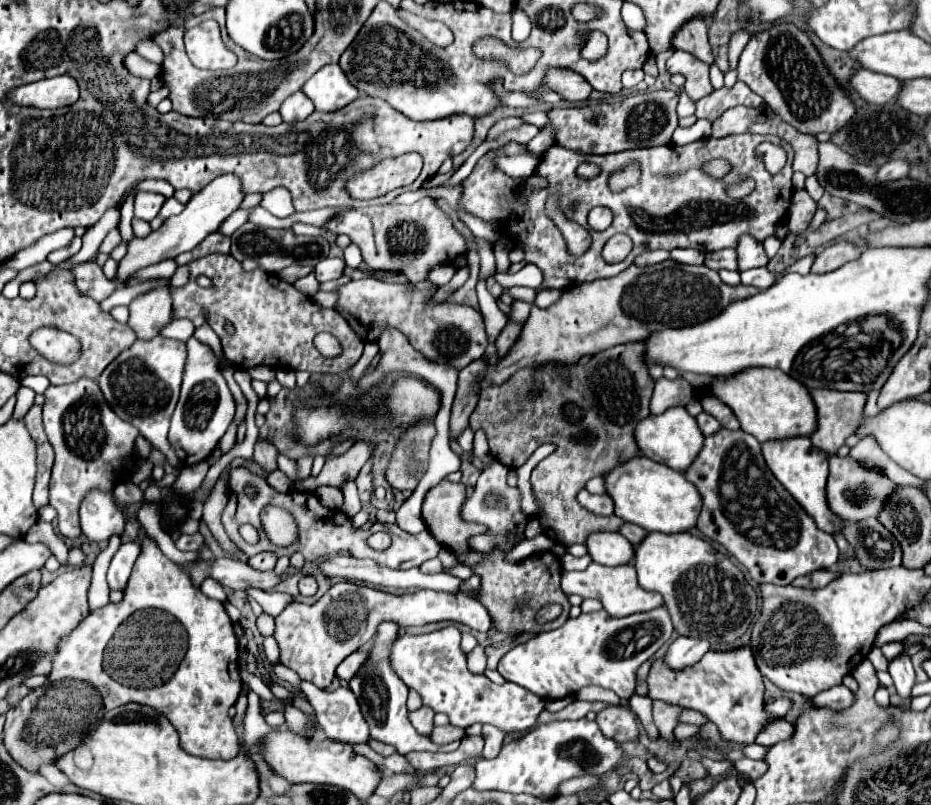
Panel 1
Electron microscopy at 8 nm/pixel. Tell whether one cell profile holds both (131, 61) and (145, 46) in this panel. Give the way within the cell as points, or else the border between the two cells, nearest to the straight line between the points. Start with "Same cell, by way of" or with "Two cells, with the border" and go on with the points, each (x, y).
Two cells, with the border (135, 52), (139, 53), (142, 57), (145, 57), (146, 59), (152, 60), (152, 63), (157, 63), (158, 65), (162, 66)

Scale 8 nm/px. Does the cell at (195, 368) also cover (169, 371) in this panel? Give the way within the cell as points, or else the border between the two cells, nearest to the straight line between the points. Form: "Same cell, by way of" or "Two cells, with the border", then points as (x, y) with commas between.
Two cells, with the border (175, 451), (170, 447), (167, 436), (171, 418), (176, 410), (181, 391), (182, 377), (187, 359), (187, 345), (185, 342)

